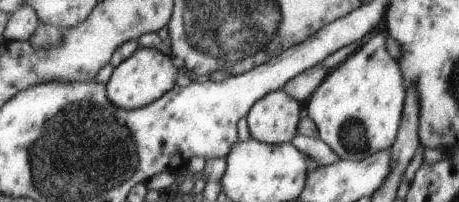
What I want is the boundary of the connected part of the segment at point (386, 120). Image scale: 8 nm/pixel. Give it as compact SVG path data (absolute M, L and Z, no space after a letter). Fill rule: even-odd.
M373 32L368 40L352 53L344 64L316 88L304 105L306 114L317 127L319 138L341 159L358 161L372 154L388 151L396 141L405 104L406 85L397 63L386 51L385 32Z

